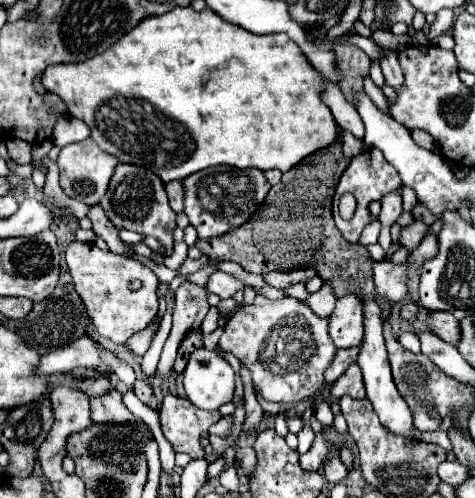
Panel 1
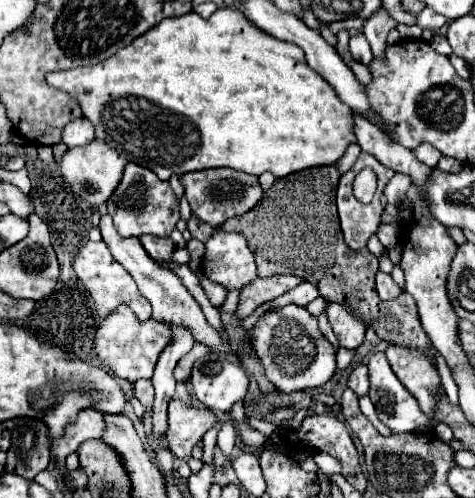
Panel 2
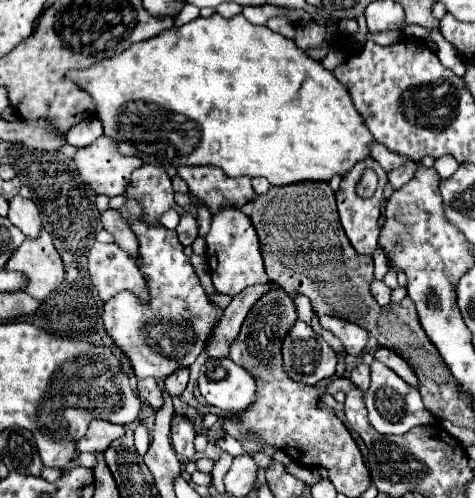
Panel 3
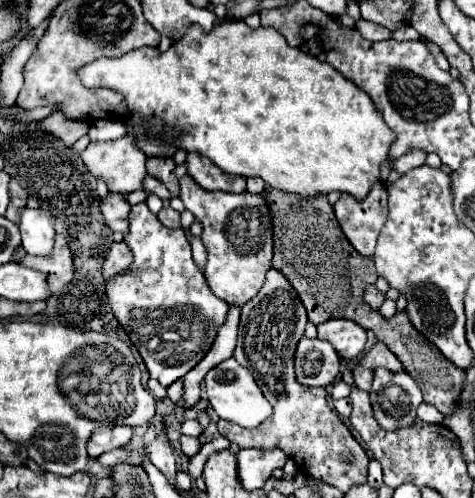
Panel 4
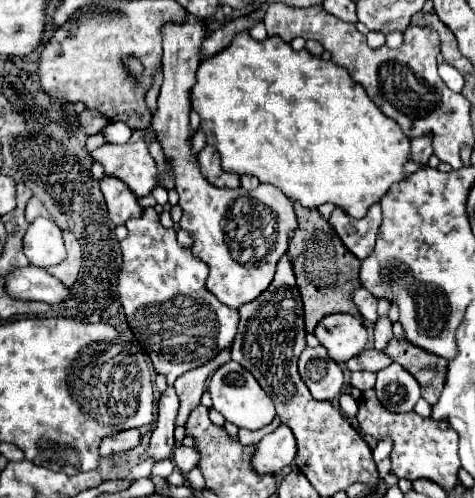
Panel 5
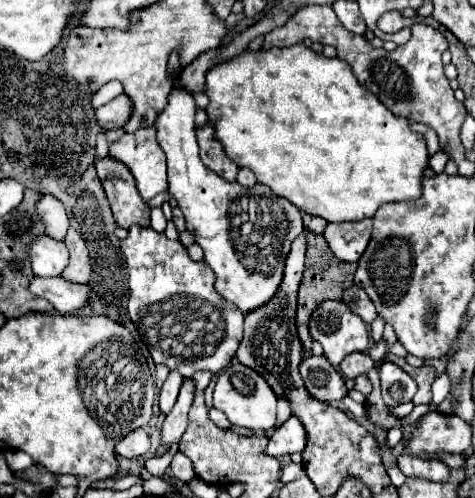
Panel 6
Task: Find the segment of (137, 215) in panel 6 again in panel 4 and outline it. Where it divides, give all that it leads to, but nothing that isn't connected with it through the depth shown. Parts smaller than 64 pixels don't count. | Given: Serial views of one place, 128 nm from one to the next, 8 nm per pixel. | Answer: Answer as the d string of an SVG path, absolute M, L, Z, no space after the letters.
M110 192L102 200L102 214L106 224L112 228L112 232L128 234L128 212L130 212L130 204L120 194Z

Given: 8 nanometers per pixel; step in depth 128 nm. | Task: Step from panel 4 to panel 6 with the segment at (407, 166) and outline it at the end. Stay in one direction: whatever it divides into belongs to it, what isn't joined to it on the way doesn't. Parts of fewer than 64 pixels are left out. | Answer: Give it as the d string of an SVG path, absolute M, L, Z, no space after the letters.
M410 124L410 128L412 128L414 132L418 132L418 134L424 136L428 154L434 156L434 154L438 152L438 136L436 136L436 132L432 132L432 128L428 128L428 126L424 126L424 124Z

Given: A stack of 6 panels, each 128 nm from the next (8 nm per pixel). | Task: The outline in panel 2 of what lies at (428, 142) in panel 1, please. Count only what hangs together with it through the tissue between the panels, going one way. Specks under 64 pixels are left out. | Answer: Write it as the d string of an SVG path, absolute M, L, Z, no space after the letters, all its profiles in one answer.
M420 144L418 148L414 148L414 156L416 156L420 162L424 162L426 166L434 168L434 166L438 164L438 160L442 158L442 152L436 150L436 148L430 146L430 144Z

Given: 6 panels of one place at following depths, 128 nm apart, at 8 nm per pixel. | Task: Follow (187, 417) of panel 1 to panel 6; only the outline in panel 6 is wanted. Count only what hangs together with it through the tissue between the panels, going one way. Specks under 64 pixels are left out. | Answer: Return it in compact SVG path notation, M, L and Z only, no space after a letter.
M176 452L174 454L174 460L170 464L170 470L172 470L172 476L180 482L188 482L190 478L194 478L194 466L192 466L192 460L188 456L184 456L182 452Z

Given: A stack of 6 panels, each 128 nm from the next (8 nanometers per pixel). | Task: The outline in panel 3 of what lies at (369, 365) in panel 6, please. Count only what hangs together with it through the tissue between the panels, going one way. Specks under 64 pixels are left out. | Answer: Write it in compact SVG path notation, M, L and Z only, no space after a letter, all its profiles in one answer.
M378 348L376 350L376 356L374 356L376 360L380 360L382 364L386 364L390 370L394 370L404 382L408 382L410 386L414 386L414 388L418 388L418 378L416 378L416 372L412 370L412 366L400 356L400 354L396 354L394 350L390 350L390 348Z

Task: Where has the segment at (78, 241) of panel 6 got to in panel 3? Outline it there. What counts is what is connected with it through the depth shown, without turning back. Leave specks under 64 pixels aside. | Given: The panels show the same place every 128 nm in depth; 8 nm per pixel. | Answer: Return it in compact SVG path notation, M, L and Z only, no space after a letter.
M42 230L38 238L26 238L10 256L4 270L22 272L26 276L24 290L36 300L44 300L64 280L62 260L52 244L52 236Z

